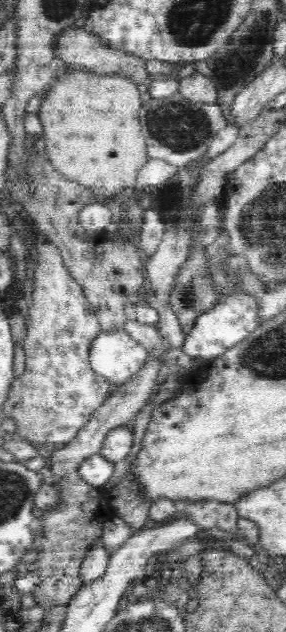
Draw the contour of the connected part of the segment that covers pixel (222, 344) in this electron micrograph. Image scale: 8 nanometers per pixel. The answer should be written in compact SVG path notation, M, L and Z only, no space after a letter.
M258 296L254 297L227 297L226 300L218 301L209 311L199 315L193 330L184 340L184 345L180 352L186 353L191 357L202 357L204 361L213 360L215 356L221 356L229 348L239 344L259 327L260 319L258 316L259 301Z

